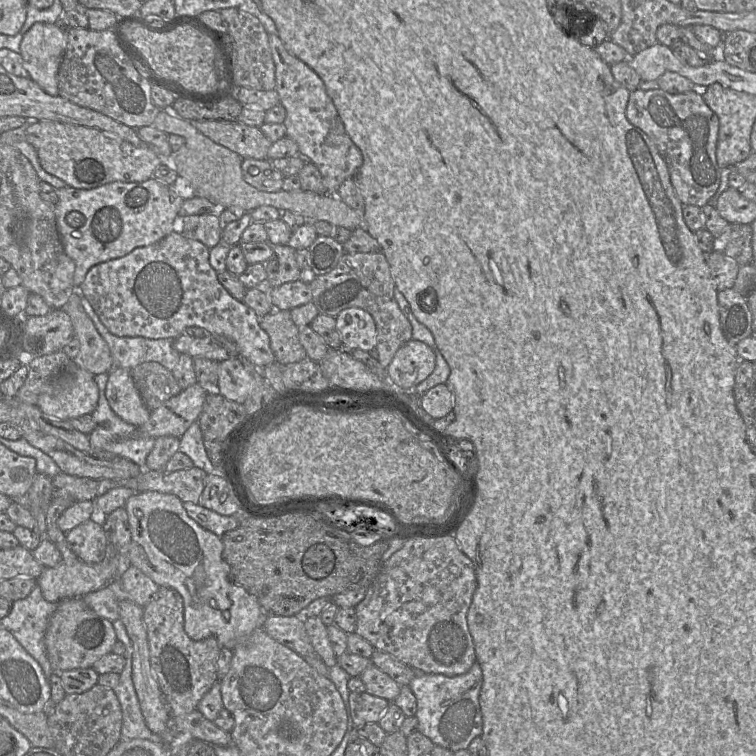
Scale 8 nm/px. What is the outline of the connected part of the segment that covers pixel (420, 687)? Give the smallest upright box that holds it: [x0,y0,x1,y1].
[408,661,483,752]

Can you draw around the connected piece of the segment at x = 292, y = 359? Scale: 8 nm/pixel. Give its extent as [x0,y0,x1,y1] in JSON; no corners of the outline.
[260,310,306,366]

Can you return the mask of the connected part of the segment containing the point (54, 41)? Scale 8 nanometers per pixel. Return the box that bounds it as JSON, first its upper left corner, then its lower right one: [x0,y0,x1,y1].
[19,22,72,96]

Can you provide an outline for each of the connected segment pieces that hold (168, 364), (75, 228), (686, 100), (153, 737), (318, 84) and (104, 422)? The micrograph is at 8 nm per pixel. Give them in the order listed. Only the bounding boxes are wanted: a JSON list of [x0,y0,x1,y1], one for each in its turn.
[[81,295,179,371],[56,178,183,289],[626,88,721,206],[112,622,164,743],[268,33,362,195],[88,373,155,469]]

